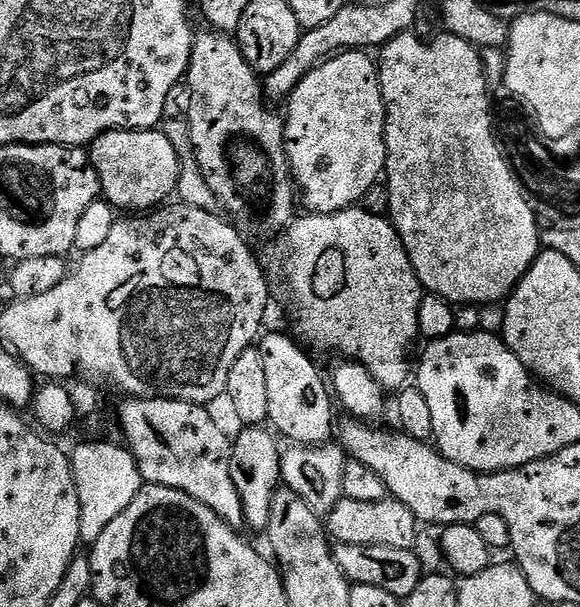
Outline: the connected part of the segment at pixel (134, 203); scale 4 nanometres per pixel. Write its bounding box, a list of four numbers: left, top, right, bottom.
[87,129,182,211]

